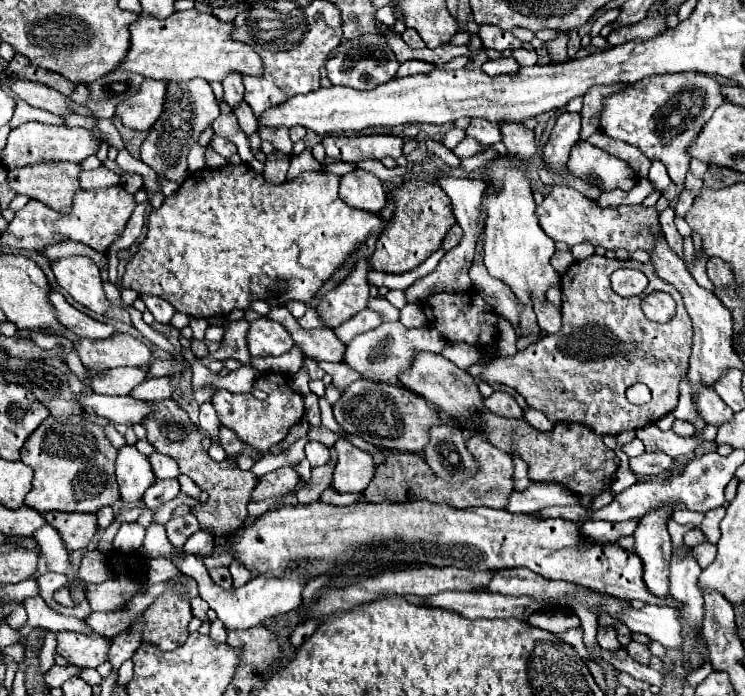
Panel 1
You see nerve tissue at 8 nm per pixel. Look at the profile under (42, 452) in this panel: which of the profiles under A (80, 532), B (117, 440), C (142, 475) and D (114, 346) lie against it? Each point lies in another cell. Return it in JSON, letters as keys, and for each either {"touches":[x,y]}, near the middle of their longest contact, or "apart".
{"A":{"touches":[69,511]},"B":{"touches":[109,439]},"C":{"touches":[115,475]},"D":"apart"}

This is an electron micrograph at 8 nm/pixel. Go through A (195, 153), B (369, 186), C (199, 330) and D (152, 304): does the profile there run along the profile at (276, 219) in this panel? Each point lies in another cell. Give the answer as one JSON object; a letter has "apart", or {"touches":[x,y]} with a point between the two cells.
{"A":{"touches":[197,170]},"B":{"touches":[352,205]},"C":{"touches":[199,317]},"D":{"touches":[159,297]}}

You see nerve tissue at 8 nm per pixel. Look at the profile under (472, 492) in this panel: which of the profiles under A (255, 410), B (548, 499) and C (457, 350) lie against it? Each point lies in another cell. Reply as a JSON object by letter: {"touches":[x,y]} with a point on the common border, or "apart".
{"A":"apart","B":{"touches":[508,499]},"C":"apart"}

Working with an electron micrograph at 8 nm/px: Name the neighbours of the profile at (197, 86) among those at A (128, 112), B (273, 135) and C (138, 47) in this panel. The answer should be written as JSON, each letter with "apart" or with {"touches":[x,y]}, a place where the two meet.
{"A":{"touches":[163,106]},"B":"apart","C":{"touches":[189,79]}}

